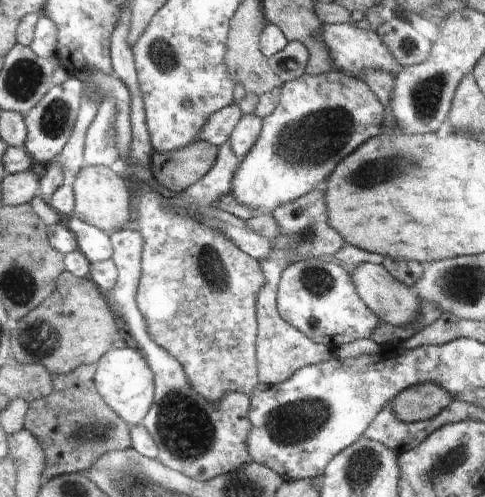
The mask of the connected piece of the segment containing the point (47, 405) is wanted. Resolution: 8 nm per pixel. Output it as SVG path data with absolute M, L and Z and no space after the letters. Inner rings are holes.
M82 364L82 368L76 368L74 372L66 374L66 376L54 376L52 378L52 394L43 397L36 402L29 404L29 411L25 418L24 429L34 434L39 442L39 446L45 455L45 470L43 471L43 481L50 480L59 475L66 473L82 473L93 470L93 467L102 456L107 453L112 453L116 450L130 449L130 434L132 429L128 428L128 424L118 418L98 396L98 390L92 382L94 376L94 366L86 366ZM54 408L58 410L54 416L54 424L58 422L58 414L66 414L66 418L70 418L70 422L76 424L68 424L62 428L54 428L48 426L48 436L50 440L44 442L41 437L38 437L38 430L36 430L36 422L38 422L38 412L46 416L50 416L50 412L54 412ZM54 436L54 438L52 438Z

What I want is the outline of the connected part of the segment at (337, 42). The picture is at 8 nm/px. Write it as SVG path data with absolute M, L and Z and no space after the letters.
M354 23L325 24L324 29L321 29L321 38L328 48L336 70L348 72L348 75L352 72L362 72L364 68L366 72L386 72L390 76L398 76L400 70L404 68L404 64L400 64L394 58L392 48L388 48L386 42L377 33L360 29Z

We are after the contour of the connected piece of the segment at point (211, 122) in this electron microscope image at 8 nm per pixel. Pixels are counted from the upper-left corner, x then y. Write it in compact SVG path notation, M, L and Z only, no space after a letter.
M235 103L226 106L223 110L218 110L218 113L212 114L204 122L198 138L214 147L220 147L231 138L232 132L242 116L243 114Z

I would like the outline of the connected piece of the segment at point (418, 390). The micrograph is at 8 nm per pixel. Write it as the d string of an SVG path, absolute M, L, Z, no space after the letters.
M424 383L405 388L393 398L392 404L399 420L415 423L434 418L452 401L452 396L440 386Z

